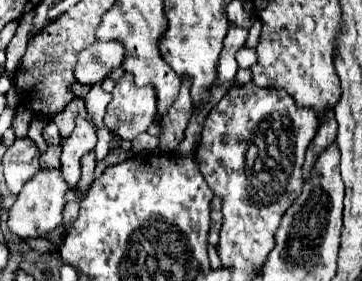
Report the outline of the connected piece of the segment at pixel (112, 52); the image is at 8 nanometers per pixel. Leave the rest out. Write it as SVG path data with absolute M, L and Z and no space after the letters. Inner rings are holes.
M95 42L79 54L75 66L75 77L79 82L97 84L111 70L119 68L123 62L123 44L121 42Z

